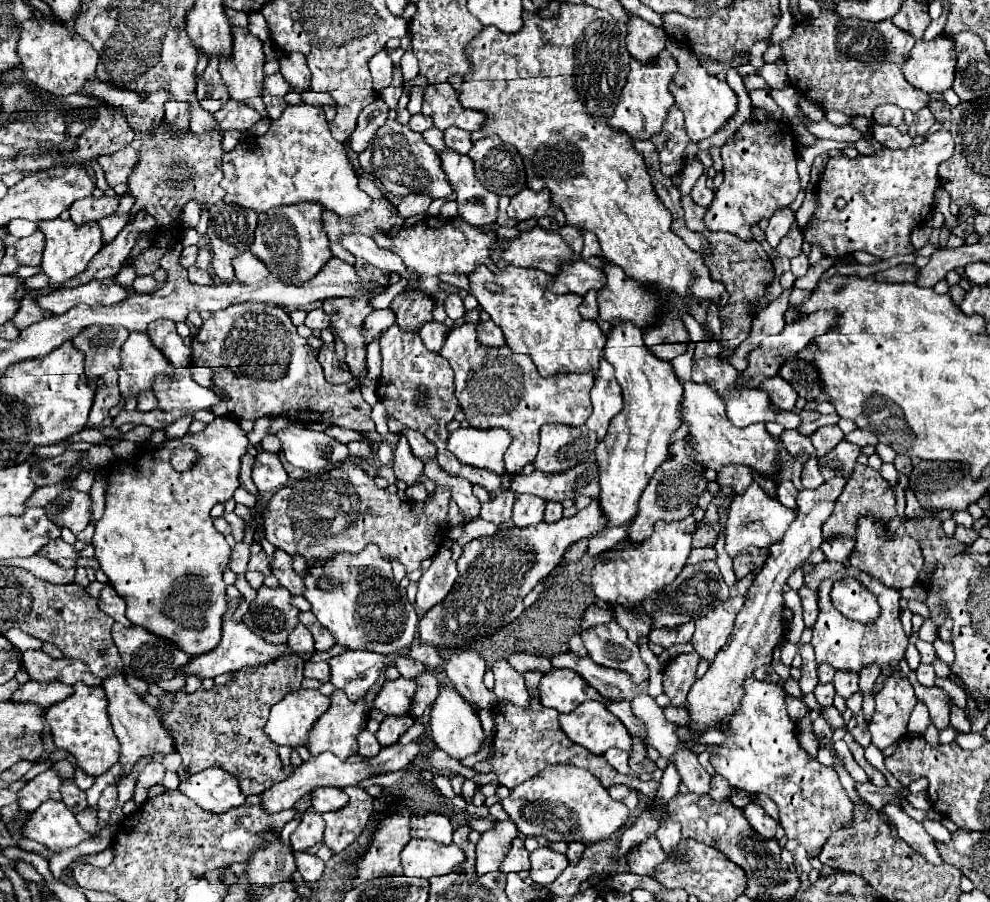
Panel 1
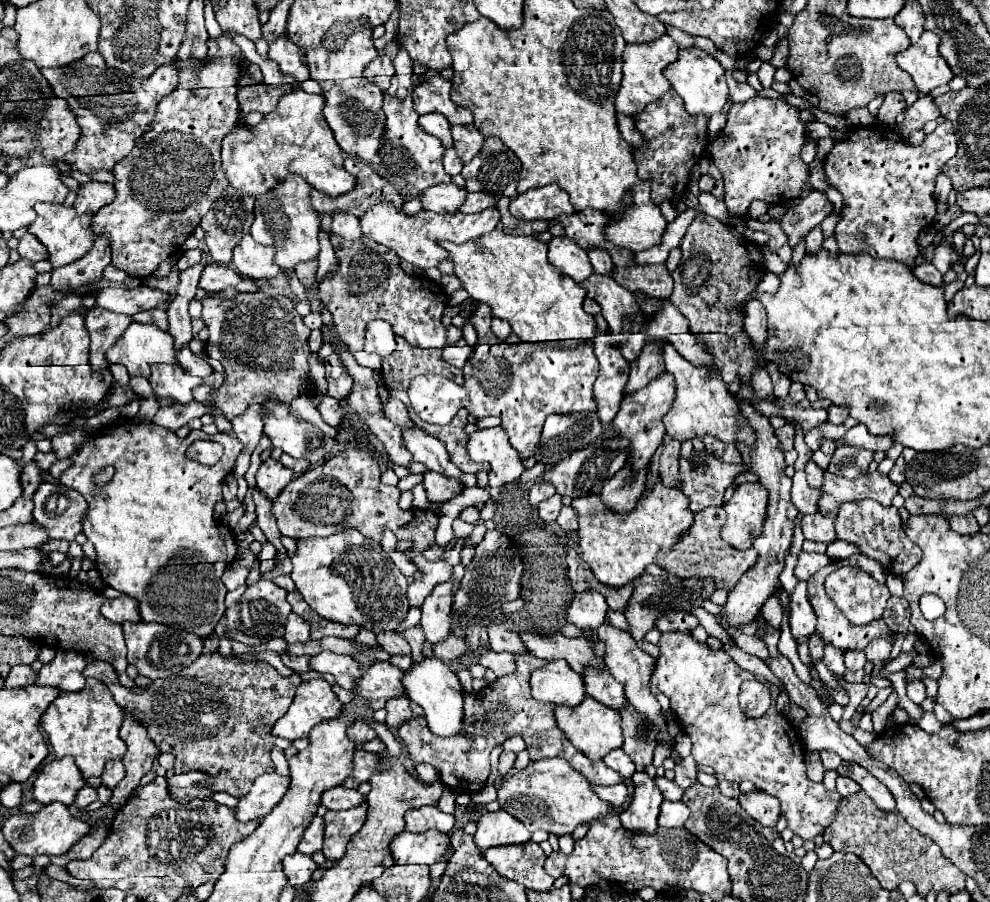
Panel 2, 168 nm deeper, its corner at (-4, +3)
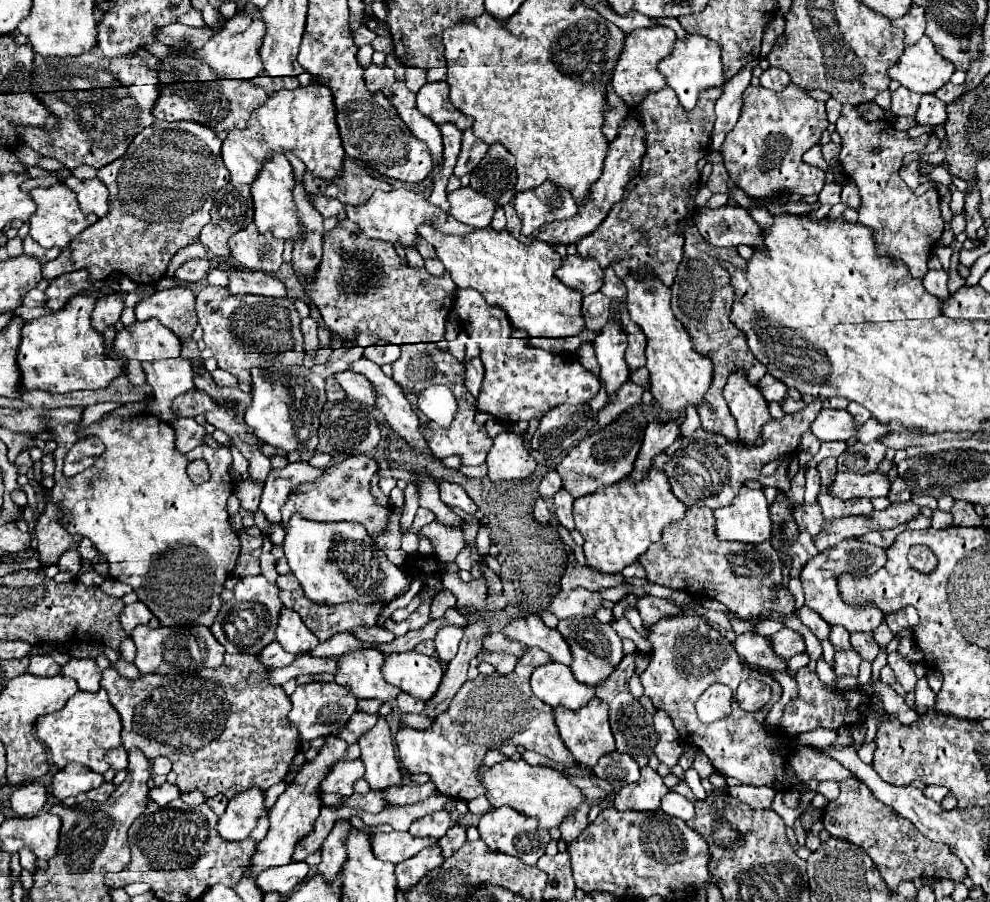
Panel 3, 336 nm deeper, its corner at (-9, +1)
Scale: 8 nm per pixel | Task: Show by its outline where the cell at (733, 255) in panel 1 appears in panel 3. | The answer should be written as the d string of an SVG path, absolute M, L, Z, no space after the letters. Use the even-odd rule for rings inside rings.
M689 226L685 230L685 258L679 264L679 272L675 276L675 282L671 286L671 308L679 322L683 322L685 330L693 338L693 346L699 354L705 354L713 362L713 382L709 390L705 392L705 402L697 406L697 412L701 416L701 426L711 434L723 434L727 440L737 440L737 426L733 422L733 416L729 414L727 402L723 398L723 386L729 378L729 374L737 368L745 370L747 379L751 384L757 385L759 380L767 373L766 366L757 362L757 358L751 354L747 346L745 334L735 328L735 324L729 320L731 304L733 304L733 288L729 286L729 274L721 270L719 260L729 260L731 264L745 264L745 260L737 254L735 248L717 250L715 246L709 246L699 230L695 226Z

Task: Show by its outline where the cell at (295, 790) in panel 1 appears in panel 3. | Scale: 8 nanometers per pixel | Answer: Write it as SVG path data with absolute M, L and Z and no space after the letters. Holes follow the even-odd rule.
M247 790L237 794L225 810L225 814L217 822L217 832L227 842L239 842L249 836L249 832L257 826L257 820L263 812L265 792L263 790Z

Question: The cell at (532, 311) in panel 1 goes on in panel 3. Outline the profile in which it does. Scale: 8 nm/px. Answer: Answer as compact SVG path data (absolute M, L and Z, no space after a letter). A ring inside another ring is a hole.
M425 224L419 226L419 234L435 248L437 258L443 262L445 270L451 274L457 288L473 288L485 296L489 304L497 304L505 308L513 328L525 330L529 336L545 336L545 338L565 338L565 336L577 336L583 332L585 322L581 316L581 294L577 290L569 290L565 284L561 284L555 278L555 272L561 266L561 256L555 252L553 246L547 246L545 242L531 242L521 244L515 240L507 230L495 230L495 228L483 228L475 230L465 236L453 236L443 234L435 230L433 226Z

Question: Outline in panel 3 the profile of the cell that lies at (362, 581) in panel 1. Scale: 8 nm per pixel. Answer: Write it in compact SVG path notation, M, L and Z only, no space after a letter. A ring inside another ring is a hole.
M293 514L285 528L285 558L291 572L301 582L305 596L319 604L359 602L373 604L385 598L395 598L407 584L407 576L399 566L391 564L387 556L375 546L367 530L353 522L309 522ZM371 590L375 594L371 594Z

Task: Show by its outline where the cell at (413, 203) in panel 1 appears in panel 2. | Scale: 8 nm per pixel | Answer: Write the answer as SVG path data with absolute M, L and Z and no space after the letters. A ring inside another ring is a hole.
M436 184L422 192L422 208L432 210L438 214L458 212L458 206L464 202L466 190L458 188L456 184Z

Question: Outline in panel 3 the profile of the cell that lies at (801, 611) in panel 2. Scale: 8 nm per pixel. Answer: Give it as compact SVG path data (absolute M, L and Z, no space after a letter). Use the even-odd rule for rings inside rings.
M783 628L781 632L773 634L773 640L771 640L771 646L775 650L777 656L781 658L791 658L799 652L805 652L805 642L803 642L803 636L795 630L789 630L789 628Z

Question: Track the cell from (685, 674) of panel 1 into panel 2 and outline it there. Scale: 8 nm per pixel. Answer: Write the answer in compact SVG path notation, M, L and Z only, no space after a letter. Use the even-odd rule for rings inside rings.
M666 632L666 634L662 634L658 646L660 646L662 654L656 660L656 668L654 668L654 674L652 674L652 680L650 680L650 688L652 688L654 694L662 692L670 698L670 706L676 712L678 720L682 722L684 732L692 738L694 760L698 764L714 768L714 776L718 780L730 780L730 782L736 782L736 784L740 784L744 780L750 780L758 788L758 778L760 778L760 790L776 796L780 800L782 816L788 820L788 828L796 836L800 836L802 840L812 840L814 836L824 834L824 828L828 828L828 824L832 824L832 820L836 818L842 796L836 790L828 792L822 782L812 782L808 778L804 754L802 754L802 748L800 748L800 738L798 738L794 726L790 724L790 720L776 710L778 688L768 686L772 690L772 706L768 708L768 712L762 718L750 718L738 706L734 706L730 710L730 704L738 704L740 684L746 682L746 680L752 680L756 676L742 670L724 650L714 652L708 644L694 642L692 636L686 634L686 632Z

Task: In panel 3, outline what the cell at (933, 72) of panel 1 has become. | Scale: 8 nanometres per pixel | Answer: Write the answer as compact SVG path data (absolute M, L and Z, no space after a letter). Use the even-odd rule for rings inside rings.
M923 36L915 46L909 46L899 62L889 68L889 78L917 94L935 94L945 82L949 82L955 66L947 62Z

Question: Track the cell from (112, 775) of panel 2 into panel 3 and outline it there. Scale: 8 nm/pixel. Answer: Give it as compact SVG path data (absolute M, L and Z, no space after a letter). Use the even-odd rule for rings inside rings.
M117 746L117 748L109 750L109 754L105 754L105 760L111 764L111 768L113 768L115 772L127 768L127 752L125 752L123 746Z

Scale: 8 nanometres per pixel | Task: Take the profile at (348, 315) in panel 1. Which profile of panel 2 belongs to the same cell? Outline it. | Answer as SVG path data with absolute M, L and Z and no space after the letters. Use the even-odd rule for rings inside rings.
M332 234L330 240L334 244L336 256L340 260L340 270L320 282L320 300L334 314L336 332L338 332L340 340L352 352L364 348L364 330L366 330L366 324L370 320L376 320L376 318L388 321L394 333L404 338L412 346L442 348L446 344L446 328L442 326L442 310L444 310L444 306L448 302L448 296L446 296L446 292L442 290L442 286L438 282L430 280L428 276L408 276L400 268L398 256L382 256L380 250L386 250L386 248L380 246L380 244L374 244L374 252L370 248L370 252L366 256L350 256L350 242L348 240L344 240L340 236L334 236L334 234Z

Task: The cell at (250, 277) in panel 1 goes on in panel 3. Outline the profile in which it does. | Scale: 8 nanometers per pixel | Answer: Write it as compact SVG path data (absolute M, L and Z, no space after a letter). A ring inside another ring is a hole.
M249 224L247 228L235 232L229 238L229 248L235 264L245 270L259 270L273 274L279 270L283 262L281 238L273 238L273 234L269 232L261 234L255 228L255 224Z

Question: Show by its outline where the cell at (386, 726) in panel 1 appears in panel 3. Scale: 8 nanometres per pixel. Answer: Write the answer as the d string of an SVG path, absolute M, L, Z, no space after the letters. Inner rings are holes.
M401 692L401 694L397 696L397 706L399 706L399 710L401 710L403 714L409 714L409 712L421 714L421 712L423 712L423 708L425 708L425 702L421 702L421 700L413 698L411 694Z

